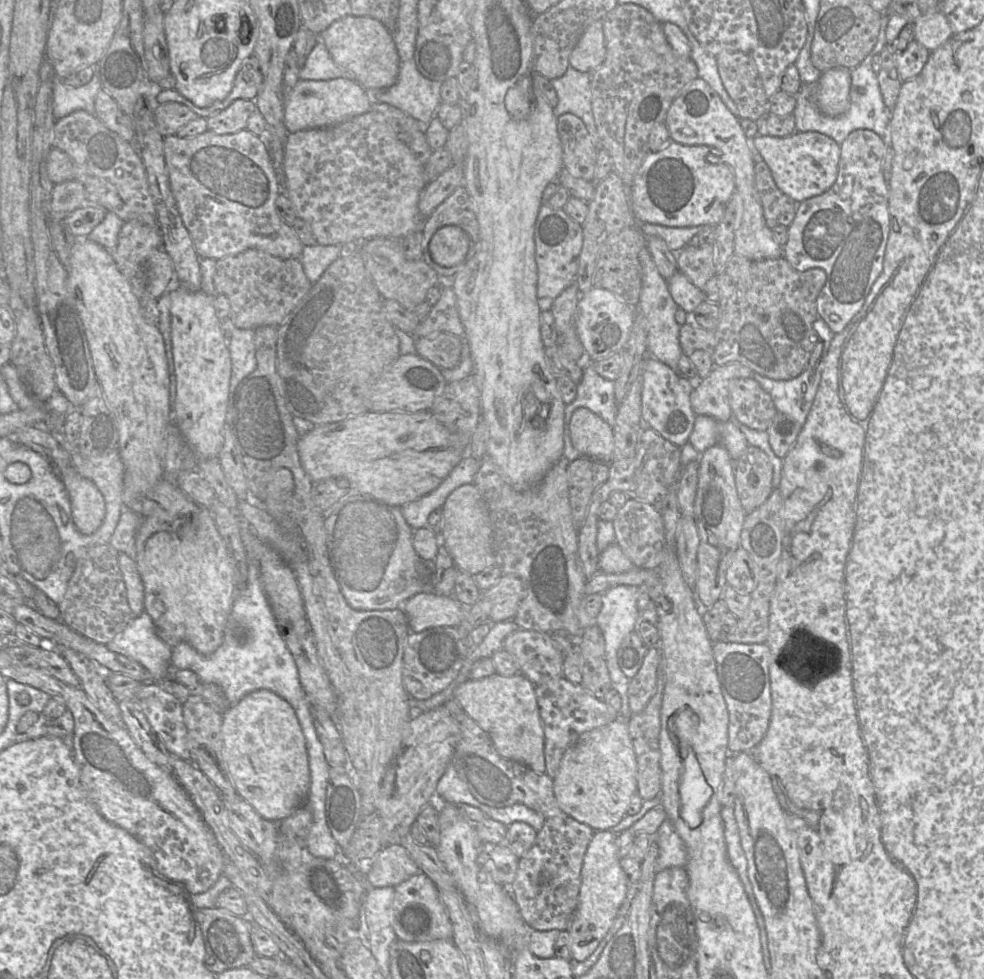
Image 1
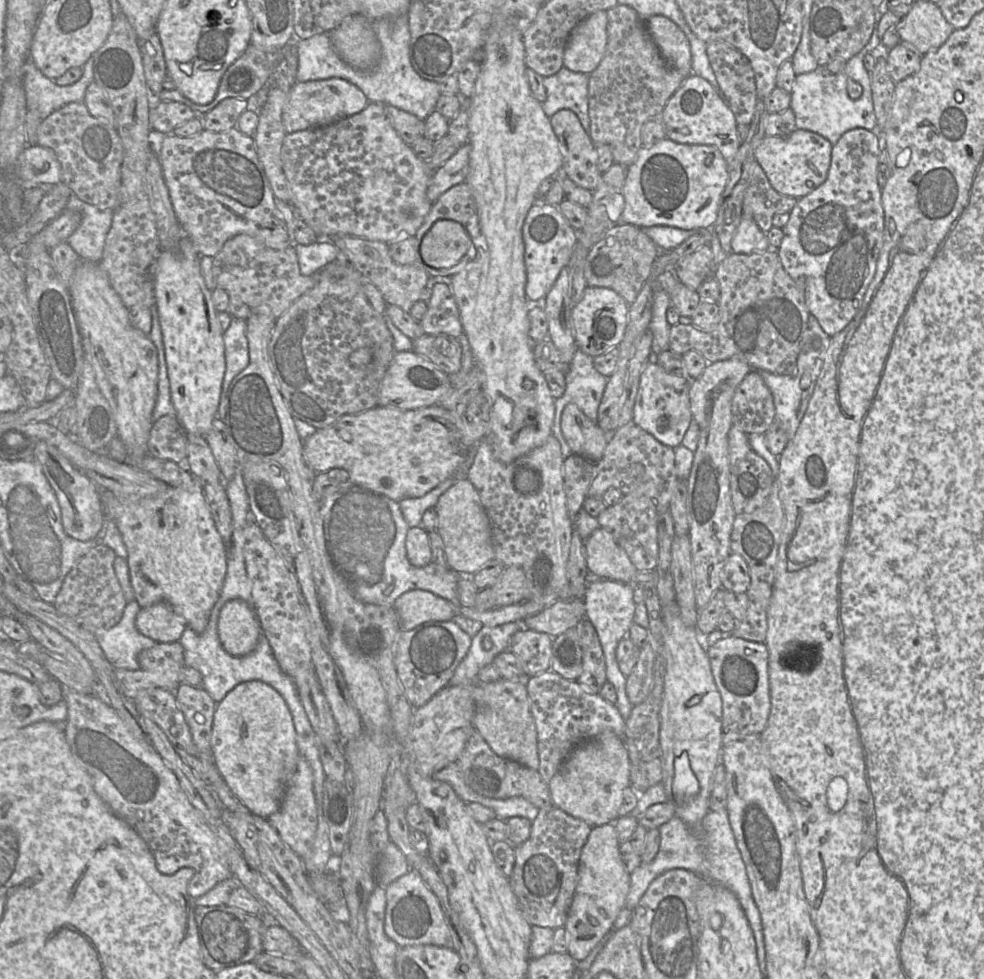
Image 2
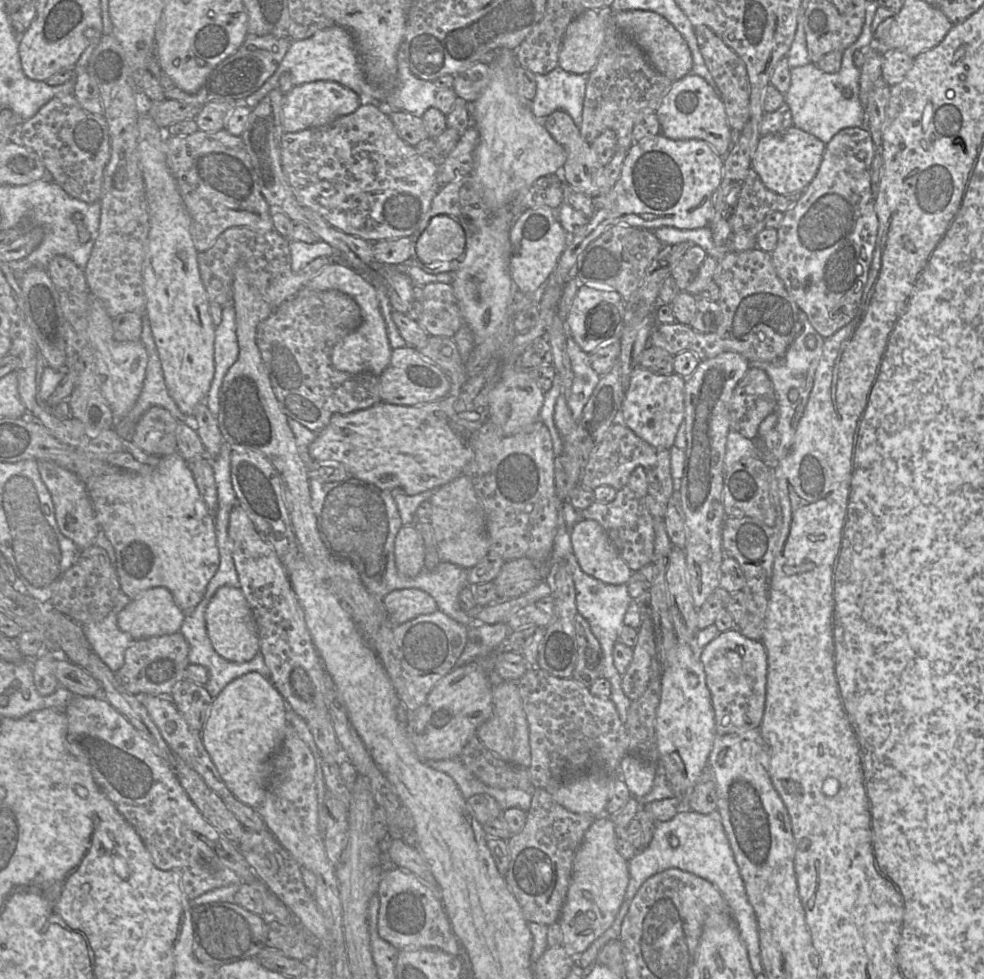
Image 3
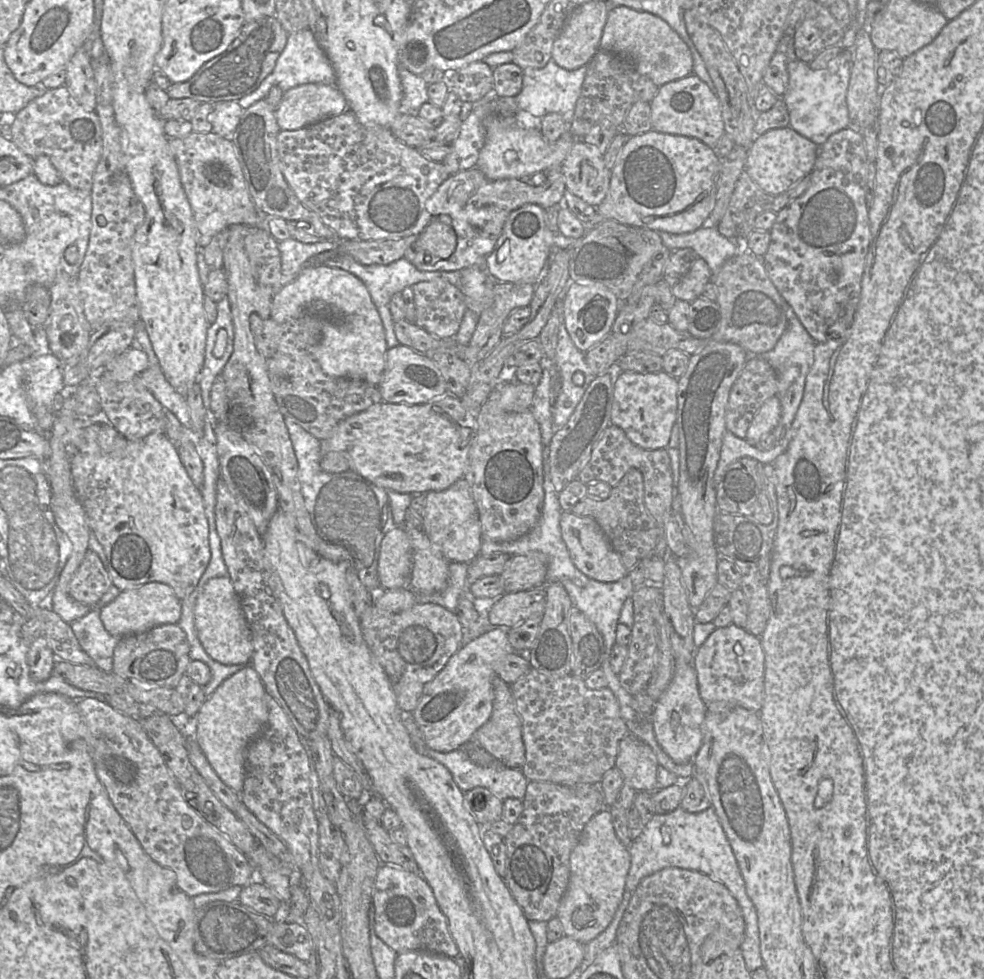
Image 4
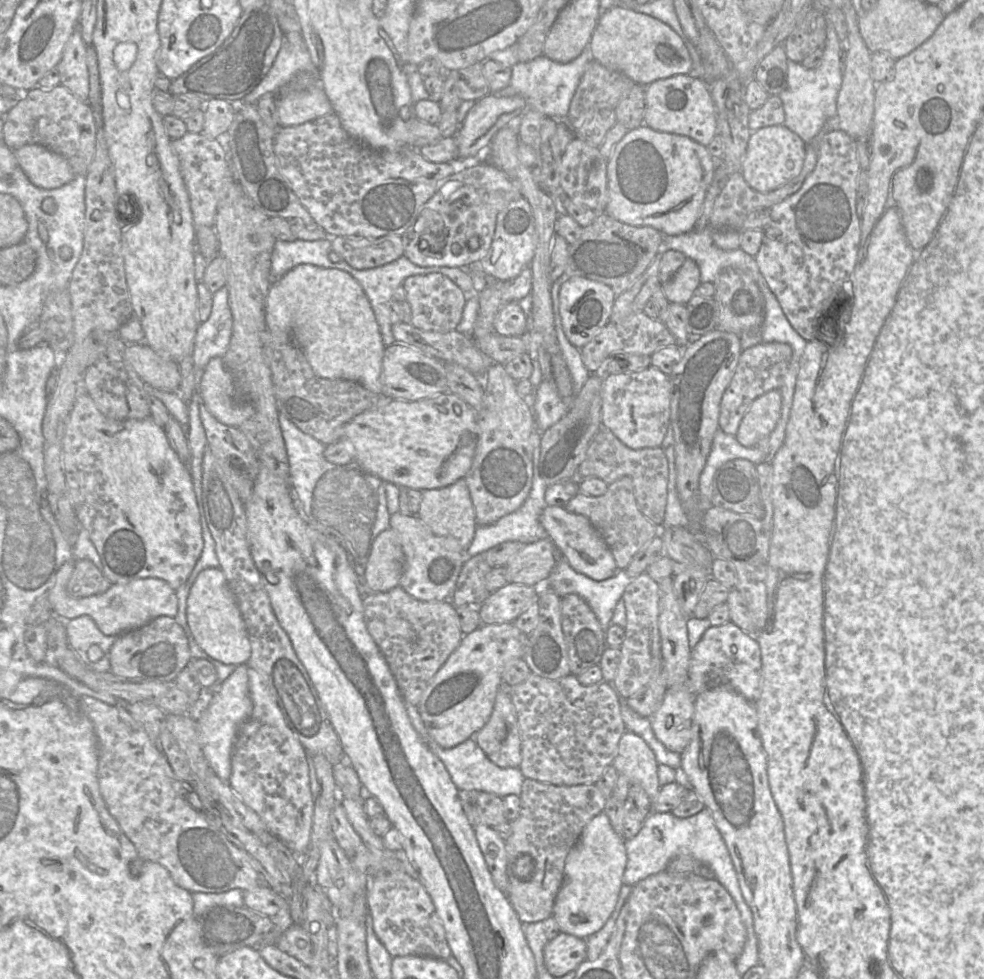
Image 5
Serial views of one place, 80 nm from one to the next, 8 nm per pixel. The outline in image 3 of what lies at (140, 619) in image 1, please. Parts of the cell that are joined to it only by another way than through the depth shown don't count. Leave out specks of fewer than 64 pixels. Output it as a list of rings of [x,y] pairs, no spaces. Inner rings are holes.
[[[120,591],[110,614],[100,622],[83,624],[81,627],[92,650],[114,673],[124,664],[126,649],[135,640],[117,624],[117,614],[131,601]]]

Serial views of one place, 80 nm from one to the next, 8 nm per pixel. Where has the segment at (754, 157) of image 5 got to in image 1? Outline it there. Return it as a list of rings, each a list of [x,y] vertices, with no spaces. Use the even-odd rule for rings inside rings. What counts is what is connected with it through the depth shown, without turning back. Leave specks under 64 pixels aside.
[[[795,131],[787,137],[756,135],[750,140],[768,165],[778,188],[797,203],[821,195],[835,183],[841,155],[840,145],[816,131]]]

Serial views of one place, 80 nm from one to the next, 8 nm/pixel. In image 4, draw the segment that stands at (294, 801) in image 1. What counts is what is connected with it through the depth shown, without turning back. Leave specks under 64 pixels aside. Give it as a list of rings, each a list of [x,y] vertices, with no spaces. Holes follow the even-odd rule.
[[[246,665],[207,697],[192,723],[193,739],[219,778],[239,795],[245,778],[246,748],[261,733],[268,720],[268,695],[258,673]]]

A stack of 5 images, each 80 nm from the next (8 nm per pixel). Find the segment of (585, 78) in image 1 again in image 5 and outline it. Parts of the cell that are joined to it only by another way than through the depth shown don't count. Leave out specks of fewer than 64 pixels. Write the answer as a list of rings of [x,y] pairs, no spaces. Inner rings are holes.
[[[588,45],[576,59],[566,64],[554,62],[544,56],[539,56],[529,62],[518,62],[511,67],[512,74],[509,85],[494,95],[502,97],[518,95],[525,100],[529,109],[536,110],[553,119],[567,119],[571,100],[591,61],[592,54]]]

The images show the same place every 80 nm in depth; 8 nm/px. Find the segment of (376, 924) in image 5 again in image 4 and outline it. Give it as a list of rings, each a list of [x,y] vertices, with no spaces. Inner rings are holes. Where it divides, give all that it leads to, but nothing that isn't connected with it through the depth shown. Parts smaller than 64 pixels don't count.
[[[381,865],[375,880],[372,904],[375,908],[375,932],[397,954],[426,951],[451,958],[460,957],[432,888],[425,879],[400,867]]]

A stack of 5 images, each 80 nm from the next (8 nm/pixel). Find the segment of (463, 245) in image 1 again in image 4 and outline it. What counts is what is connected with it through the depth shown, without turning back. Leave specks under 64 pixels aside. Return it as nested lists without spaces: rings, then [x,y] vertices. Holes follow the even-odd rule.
[[[432,219],[419,234],[415,251],[425,250],[430,254],[447,259],[455,251],[457,236],[453,227],[438,219]]]

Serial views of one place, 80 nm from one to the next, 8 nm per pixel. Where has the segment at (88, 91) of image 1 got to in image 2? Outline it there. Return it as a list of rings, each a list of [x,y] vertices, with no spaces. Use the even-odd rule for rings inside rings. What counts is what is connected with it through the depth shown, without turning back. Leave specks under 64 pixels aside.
[[[93,57],[82,68],[83,74],[77,82],[59,86],[42,74],[29,60],[24,66],[23,75],[27,111],[38,112],[40,119],[45,119],[66,104],[83,103],[86,89],[94,81]]]

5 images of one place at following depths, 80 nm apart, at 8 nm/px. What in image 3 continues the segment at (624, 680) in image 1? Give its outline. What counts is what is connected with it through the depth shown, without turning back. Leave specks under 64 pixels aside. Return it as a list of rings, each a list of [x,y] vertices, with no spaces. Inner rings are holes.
[[[562,506],[558,516],[558,528],[554,539],[554,545],[548,566],[557,562],[566,561],[570,568],[576,591],[576,608],[578,612],[588,621],[593,633],[601,643],[603,659],[603,677],[611,684],[611,701],[615,704],[621,721],[625,724],[630,709],[631,700],[622,690],[622,676],[617,671],[613,662],[613,648],[619,641],[620,632],[625,625],[624,617],[632,601],[626,584],[608,584],[585,573],[573,553],[570,537],[570,527],[565,523]]]

